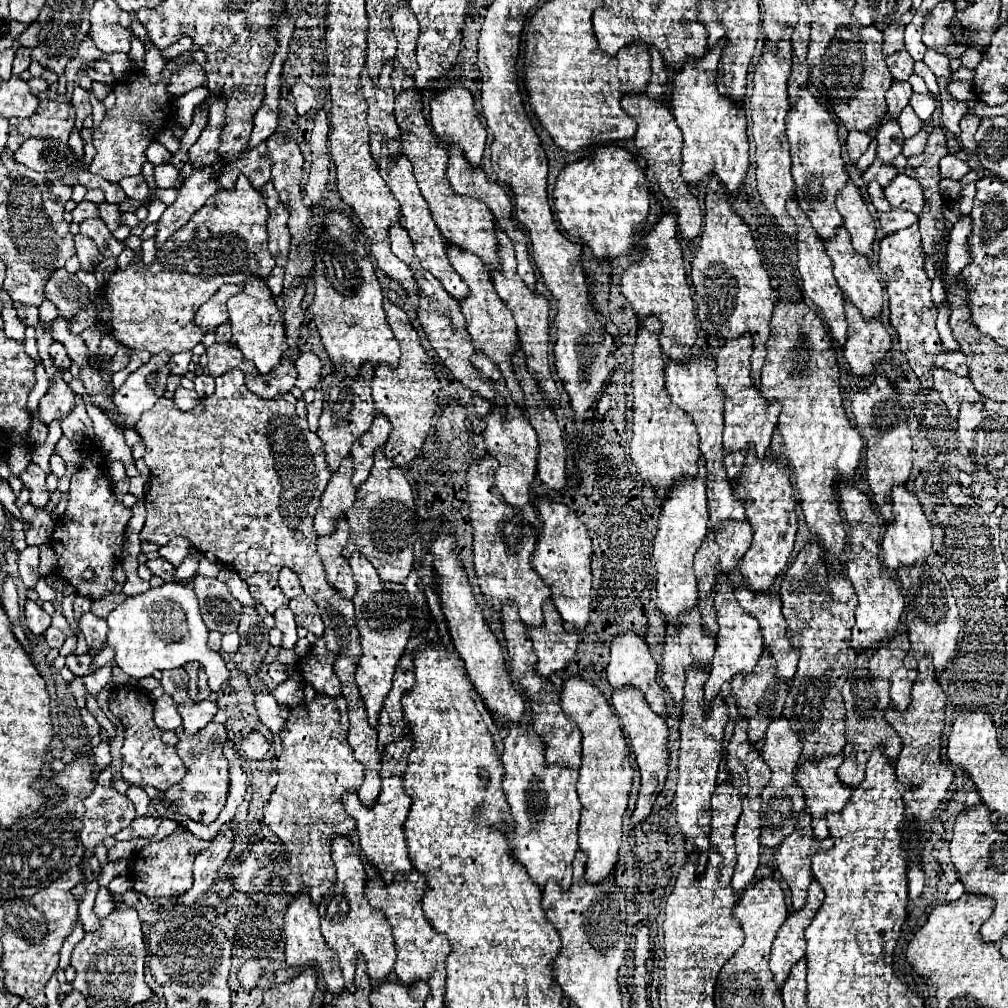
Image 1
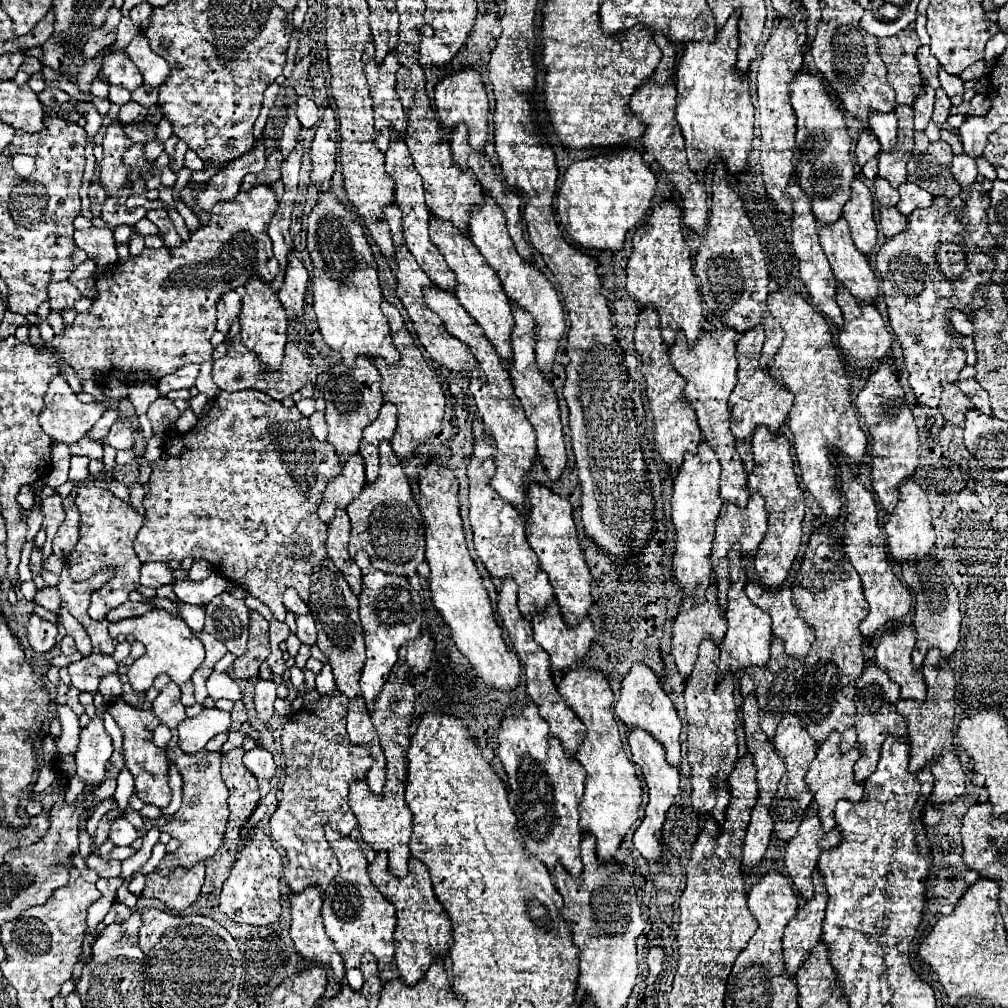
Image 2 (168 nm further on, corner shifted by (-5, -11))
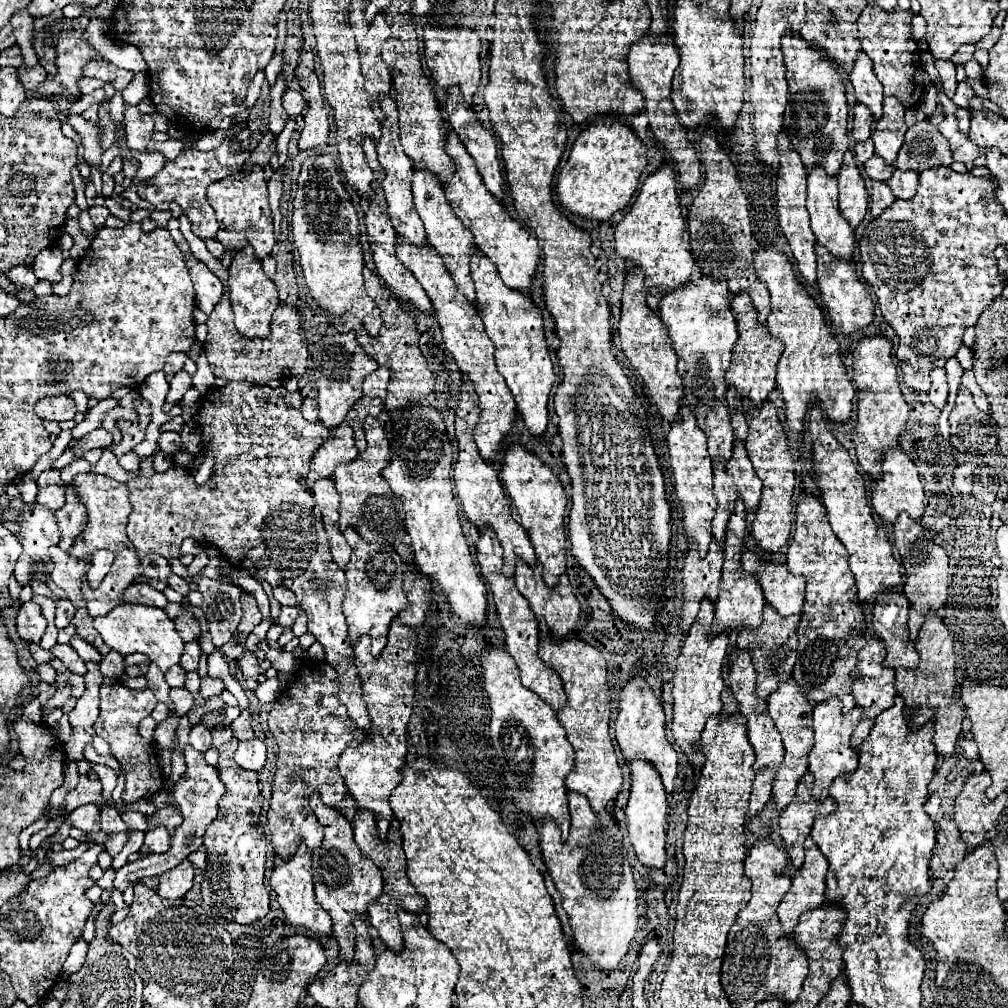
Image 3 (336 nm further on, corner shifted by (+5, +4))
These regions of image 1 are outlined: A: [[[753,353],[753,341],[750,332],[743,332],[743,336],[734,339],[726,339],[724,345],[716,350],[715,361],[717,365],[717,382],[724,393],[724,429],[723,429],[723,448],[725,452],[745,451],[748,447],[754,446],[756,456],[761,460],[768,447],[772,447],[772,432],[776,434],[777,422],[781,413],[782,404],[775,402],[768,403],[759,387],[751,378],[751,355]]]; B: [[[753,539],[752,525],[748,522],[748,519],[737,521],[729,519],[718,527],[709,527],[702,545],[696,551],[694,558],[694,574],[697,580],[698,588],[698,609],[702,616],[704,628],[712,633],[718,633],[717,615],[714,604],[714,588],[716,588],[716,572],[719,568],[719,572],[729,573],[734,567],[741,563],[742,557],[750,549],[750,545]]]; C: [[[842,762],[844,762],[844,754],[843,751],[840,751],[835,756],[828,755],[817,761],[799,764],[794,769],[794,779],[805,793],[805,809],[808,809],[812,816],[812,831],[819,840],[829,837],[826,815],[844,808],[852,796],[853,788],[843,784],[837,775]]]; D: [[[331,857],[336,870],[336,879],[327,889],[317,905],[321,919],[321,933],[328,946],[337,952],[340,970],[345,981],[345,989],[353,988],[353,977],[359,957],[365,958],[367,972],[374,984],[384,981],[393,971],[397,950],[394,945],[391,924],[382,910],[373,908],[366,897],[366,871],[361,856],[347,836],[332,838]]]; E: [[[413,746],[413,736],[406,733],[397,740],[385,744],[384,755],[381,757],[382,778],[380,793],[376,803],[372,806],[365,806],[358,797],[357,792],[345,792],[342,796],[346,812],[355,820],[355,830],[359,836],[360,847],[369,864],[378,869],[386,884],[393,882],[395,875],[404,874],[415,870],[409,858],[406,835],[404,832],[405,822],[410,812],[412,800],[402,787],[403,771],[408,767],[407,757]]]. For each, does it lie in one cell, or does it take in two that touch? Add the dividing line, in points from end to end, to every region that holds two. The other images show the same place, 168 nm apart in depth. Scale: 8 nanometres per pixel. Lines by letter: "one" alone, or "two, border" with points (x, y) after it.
A: one
B: one
C: one
D: one
E: one

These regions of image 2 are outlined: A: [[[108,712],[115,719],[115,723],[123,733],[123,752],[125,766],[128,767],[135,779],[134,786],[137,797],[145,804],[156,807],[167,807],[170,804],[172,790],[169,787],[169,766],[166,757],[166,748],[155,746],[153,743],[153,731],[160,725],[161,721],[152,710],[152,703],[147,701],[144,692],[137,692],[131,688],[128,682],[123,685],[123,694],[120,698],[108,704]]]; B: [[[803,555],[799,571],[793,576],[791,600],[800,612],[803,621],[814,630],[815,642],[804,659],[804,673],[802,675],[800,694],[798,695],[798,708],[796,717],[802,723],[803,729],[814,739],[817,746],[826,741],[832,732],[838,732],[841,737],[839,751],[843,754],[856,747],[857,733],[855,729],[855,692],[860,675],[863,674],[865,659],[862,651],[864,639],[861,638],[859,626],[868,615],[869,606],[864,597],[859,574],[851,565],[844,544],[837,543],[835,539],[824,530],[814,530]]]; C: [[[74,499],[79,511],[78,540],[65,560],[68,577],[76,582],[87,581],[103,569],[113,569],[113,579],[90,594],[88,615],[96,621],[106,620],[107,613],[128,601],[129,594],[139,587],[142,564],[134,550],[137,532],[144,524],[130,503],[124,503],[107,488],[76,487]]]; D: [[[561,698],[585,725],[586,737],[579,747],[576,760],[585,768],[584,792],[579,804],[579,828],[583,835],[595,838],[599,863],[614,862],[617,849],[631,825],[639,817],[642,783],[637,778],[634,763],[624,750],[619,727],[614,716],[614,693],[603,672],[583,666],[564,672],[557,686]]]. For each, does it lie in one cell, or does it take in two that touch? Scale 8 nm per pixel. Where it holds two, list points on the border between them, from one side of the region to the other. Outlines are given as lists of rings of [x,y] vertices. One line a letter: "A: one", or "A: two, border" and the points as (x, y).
A: two, border (120, 698), (138, 708), (151, 709)
B: one
C: one
D: one

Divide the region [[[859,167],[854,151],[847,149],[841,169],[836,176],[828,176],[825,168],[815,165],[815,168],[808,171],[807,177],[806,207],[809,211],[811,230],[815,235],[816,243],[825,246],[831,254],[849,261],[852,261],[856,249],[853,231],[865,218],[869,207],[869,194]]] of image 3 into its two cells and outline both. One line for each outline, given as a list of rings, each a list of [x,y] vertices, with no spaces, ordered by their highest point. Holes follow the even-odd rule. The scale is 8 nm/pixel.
[[[847,149],[841,163],[841,169],[839,170],[839,173],[836,174],[838,181],[839,210],[843,218],[845,218],[845,221],[853,229],[855,229],[865,218],[865,213],[869,207],[869,194],[868,190],[865,188],[866,184],[863,176],[861,176],[859,167],[859,163],[854,156],[854,151],[852,149]]]
[[[815,165],[815,168],[808,171],[807,182],[806,207],[809,211],[811,230],[815,235],[816,243],[825,246],[831,254],[852,261],[856,240],[853,235],[854,229],[845,221],[839,210],[837,177],[828,176],[825,168]]]

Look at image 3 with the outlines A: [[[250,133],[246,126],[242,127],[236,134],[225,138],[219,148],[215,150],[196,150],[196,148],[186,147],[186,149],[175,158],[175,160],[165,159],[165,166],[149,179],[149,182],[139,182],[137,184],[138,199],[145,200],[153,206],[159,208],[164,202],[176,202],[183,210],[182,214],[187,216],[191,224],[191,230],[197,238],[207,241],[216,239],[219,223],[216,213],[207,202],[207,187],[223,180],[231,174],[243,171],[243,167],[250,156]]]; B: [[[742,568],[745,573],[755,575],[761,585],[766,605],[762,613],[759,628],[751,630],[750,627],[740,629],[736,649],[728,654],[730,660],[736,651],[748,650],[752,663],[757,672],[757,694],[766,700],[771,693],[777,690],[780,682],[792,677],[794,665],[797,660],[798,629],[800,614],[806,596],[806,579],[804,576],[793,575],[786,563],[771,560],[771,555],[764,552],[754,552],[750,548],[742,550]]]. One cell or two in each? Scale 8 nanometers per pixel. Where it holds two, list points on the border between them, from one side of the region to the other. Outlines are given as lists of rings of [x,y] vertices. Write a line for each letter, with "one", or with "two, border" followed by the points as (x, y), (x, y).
A: one
B: two, border (766, 603), (780, 615), (799, 615)

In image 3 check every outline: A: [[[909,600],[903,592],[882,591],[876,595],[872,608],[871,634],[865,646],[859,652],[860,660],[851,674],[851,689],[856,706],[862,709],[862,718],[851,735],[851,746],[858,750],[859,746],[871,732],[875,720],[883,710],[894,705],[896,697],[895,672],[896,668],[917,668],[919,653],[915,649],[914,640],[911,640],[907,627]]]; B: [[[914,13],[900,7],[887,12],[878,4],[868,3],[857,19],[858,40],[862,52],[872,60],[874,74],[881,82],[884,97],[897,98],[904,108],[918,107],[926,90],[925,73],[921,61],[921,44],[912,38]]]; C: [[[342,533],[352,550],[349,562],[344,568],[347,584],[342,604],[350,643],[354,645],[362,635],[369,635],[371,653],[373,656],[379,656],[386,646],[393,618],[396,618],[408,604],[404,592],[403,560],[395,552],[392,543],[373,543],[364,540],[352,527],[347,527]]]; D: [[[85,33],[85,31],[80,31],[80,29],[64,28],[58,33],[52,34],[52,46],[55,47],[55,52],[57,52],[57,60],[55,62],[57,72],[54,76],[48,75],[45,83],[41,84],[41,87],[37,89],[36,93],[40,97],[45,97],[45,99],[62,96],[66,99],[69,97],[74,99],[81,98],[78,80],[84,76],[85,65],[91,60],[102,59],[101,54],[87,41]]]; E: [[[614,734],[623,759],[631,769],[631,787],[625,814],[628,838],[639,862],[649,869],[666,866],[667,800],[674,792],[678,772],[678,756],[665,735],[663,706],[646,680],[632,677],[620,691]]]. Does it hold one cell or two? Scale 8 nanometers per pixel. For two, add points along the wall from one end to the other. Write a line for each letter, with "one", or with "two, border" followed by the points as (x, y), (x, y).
A: two, border (872, 633), (882, 641), (886, 649), (882, 662), (893, 669)
B: one
C: one
D: one
E: two, border (629, 764), (635, 759), (647, 760), (656, 769), (665, 794), (668, 797)

